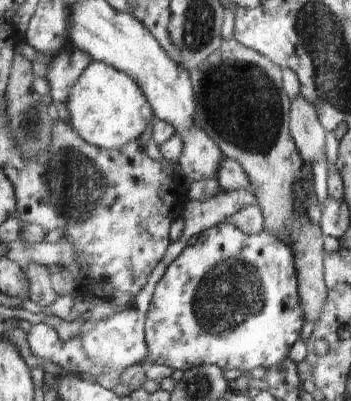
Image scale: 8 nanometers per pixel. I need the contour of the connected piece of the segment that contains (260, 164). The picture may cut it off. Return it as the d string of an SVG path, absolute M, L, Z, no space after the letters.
M222 39L220 46L203 60L196 68L188 70L193 88L195 111L193 122L218 145L224 157L234 159L248 175L250 192L259 203L264 217L263 230L281 240L282 234L288 234L289 247L293 250L295 260L299 303L305 322L314 324L320 320L324 303L327 298L327 288L323 277L323 247L324 236L320 227L314 224L306 214L296 215L294 202L289 201L292 186L302 176L304 161L299 155L289 129L289 112L291 100L282 86L281 68L267 56L257 50L242 46L236 39Z

